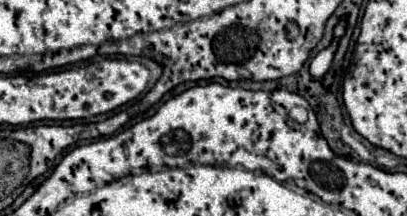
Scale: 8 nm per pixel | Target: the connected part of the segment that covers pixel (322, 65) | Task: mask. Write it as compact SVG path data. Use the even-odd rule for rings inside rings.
M330 45L330 47L326 47L324 51L320 51L320 53L310 61L310 73L312 73L312 77L322 77L322 75L328 71L336 49L338 49L338 45Z

